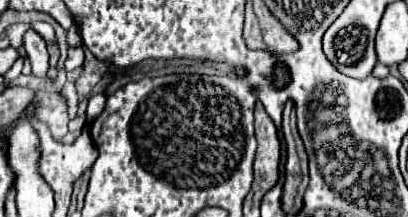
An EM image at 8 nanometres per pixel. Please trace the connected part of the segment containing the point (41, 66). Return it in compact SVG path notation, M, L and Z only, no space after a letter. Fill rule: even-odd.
M28 30L24 34L24 48L32 64L32 74L46 80L48 78L48 52L46 52L44 38L36 30Z

